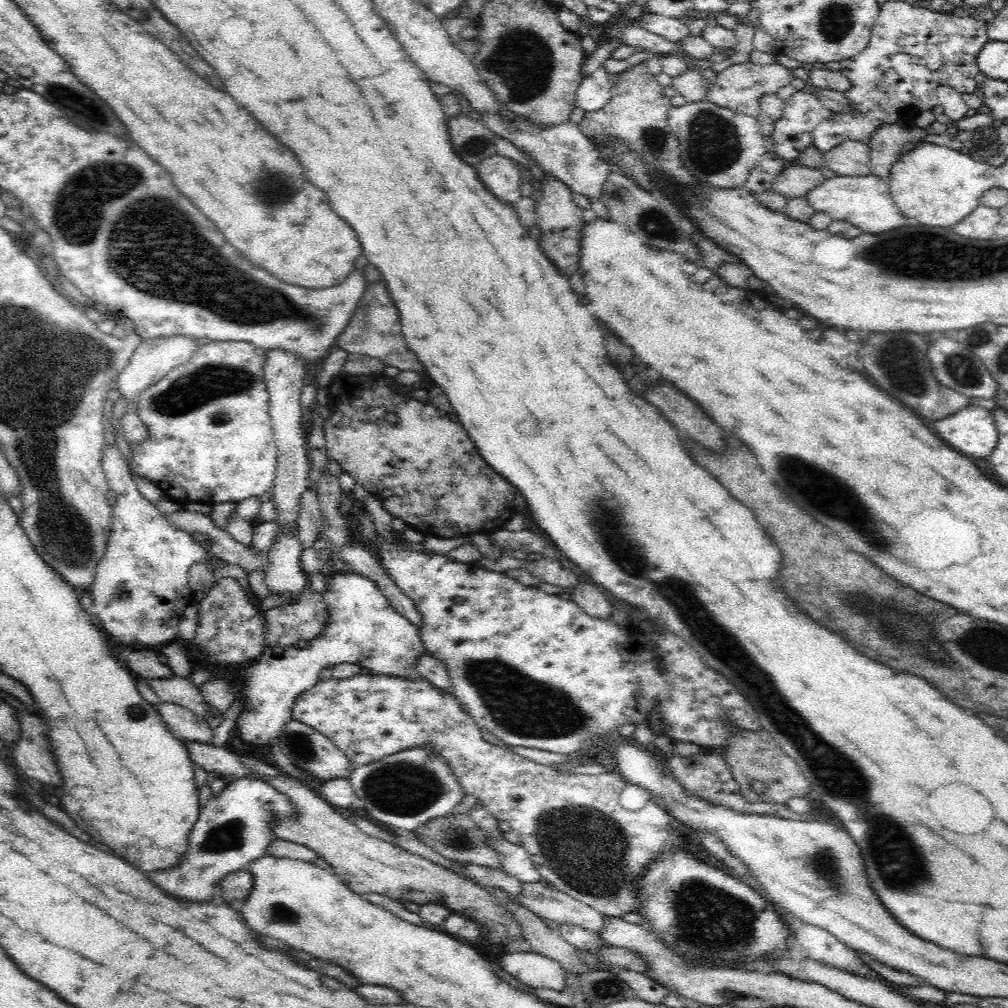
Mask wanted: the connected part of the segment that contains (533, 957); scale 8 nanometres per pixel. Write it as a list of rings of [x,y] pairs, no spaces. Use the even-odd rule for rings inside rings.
[[[532,950],[505,954],[502,956],[504,970],[518,980],[524,980],[524,984],[536,988],[567,990],[566,970],[555,960]]]

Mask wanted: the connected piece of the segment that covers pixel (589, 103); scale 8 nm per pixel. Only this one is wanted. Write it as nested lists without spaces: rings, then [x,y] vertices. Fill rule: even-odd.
[[[603,64],[590,73],[575,92],[576,106],[588,111],[597,111],[611,99],[611,82]]]

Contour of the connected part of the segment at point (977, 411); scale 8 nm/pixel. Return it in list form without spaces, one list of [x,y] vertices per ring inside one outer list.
[[[970,404],[934,424],[934,432],[952,448],[984,458],[998,446],[998,427],[990,410]]]

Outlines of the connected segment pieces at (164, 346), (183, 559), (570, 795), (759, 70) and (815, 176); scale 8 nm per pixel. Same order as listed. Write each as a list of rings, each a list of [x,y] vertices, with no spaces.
[[[164,336],[152,340],[143,340],[134,352],[132,360],[117,376],[118,389],[122,398],[128,399],[135,412],[135,402],[152,384],[160,382],[174,367],[186,364],[199,350],[198,340],[186,336]]]
[[[115,444],[104,447],[102,468],[109,489],[116,496],[116,505],[112,507],[112,530],[104,556],[96,565],[91,595],[96,623],[114,641],[153,649],[176,641],[179,620],[192,601],[188,580],[189,571],[196,563],[210,562],[216,567],[219,579],[234,577],[246,590],[249,589],[245,569],[216,555],[211,558],[188,532],[172,527],[156,505],[142,497],[132,479],[129,464]]]
[[[358,674],[352,678],[337,679],[329,678],[326,675],[322,677],[312,688],[309,688],[306,692],[303,692],[293,704],[292,718],[305,724],[310,728],[314,728],[316,731],[321,732],[324,736],[327,736],[342,752],[346,753],[350,762],[354,766],[360,766],[363,764],[370,764],[374,761],[383,759],[385,756],[394,754],[395,752],[403,751],[407,748],[414,747],[430,747],[432,751],[436,751],[456,774],[456,779],[462,784],[464,794],[472,794],[476,796],[479,801],[478,805],[485,806],[488,811],[498,821],[506,821],[510,823],[511,831],[514,831],[520,835],[520,844],[526,848],[530,853],[531,860],[536,866],[536,870],[542,876],[542,880],[545,883],[551,883],[554,888],[562,891],[564,894],[569,894],[572,898],[592,906],[598,912],[601,912],[605,916],[623,917],[627,912],[639,912],[641,910],[642,903],[638,901],[636,897],[636,887],[634,882],[638,882],[638,878],[645,874],[645,871],[649,868],[649,865],[656,861],[656,856],[660,856],[662,852],[668,850],[668,842],[672,838],[672,822],[674,818],[665,810],[659,806],[659,802],[651,797],[651,800],[641,810],[631,812],[624,809],[620,805],[620,793],[624,790],[624,787],[629,783],[620,775],[620,773],[609,770],[601,774],[567,774],[556,771],[555,765],[542,765],[532,760],[522,757],[517,754],[508,746],[498,746],[496,744],[488,743],[480,732],[479,726],[476,721],[471,717],[468,712],[464,712],[460,707],[459,699],[453,694],[442,692],[439,688],[436,688],[434,684],[424,680],[421,677],[416,679],[412,678],[400,678],[399,676],[388,676],[386,674]]]
[[[748,61],[742,64],[734,64],[717,74],[717,79],[708,87],[706,102],[719,104],[724,108],[730,108],[734,112],[740,112],[753,116],[761,122],[761,133],[768,136],[774,132],[774,120],[767,115],[762,114],[760,108],[760,97],[764,95],[775,94],[782,88],[790,84],[794,79],[792,71],[780,65],[779,63],[772,63],[767,65],[758,65]]]
[[[788,165],[774,180],[771,190],[789,199],[806,197],[812,188],[816,188],[816,185],[822,184],[826,179],[819,168]]]

